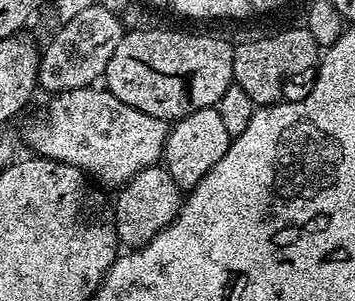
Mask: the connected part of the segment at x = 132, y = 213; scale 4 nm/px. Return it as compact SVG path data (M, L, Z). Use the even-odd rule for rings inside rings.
M156 165L141 169L129 182L118 188L113 203L113 218L115 220L115 232L120 244L124 248L134 249L143 247L157 233L161 233L166 227L179 216L179 210L183 207L184 192L169 177L166 166Z

